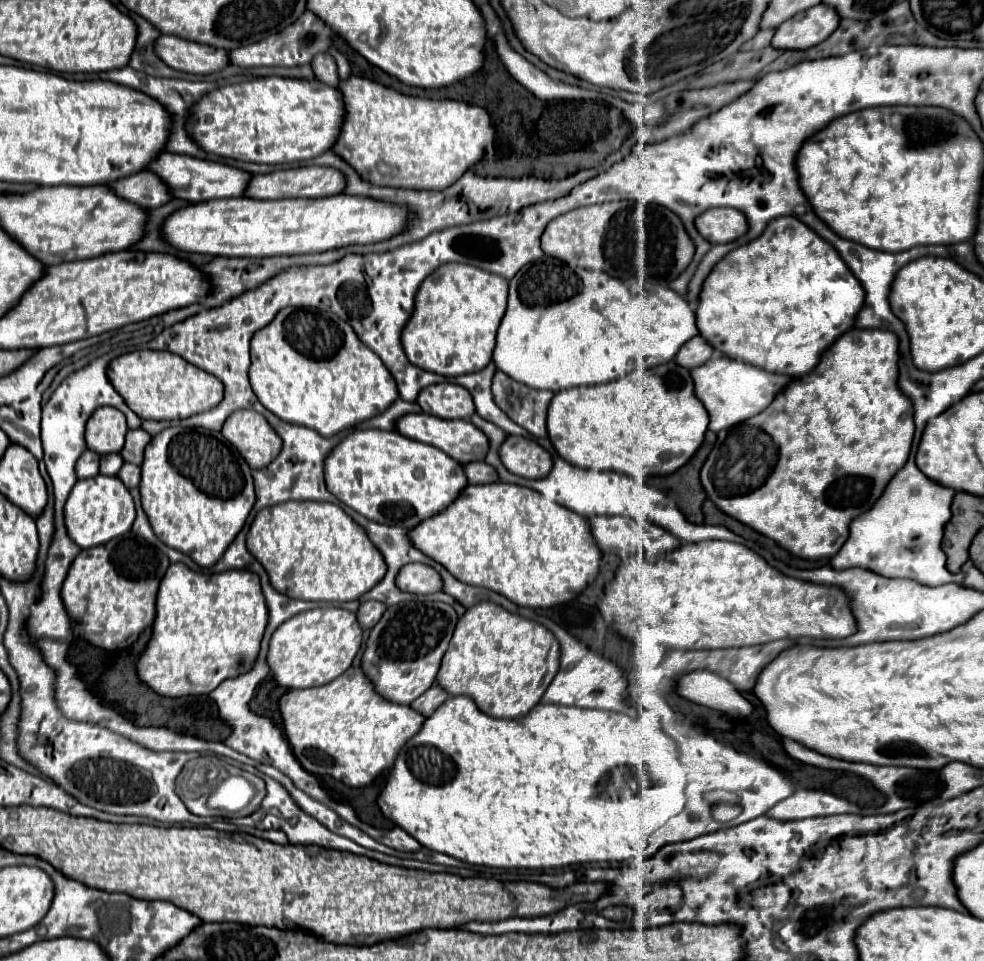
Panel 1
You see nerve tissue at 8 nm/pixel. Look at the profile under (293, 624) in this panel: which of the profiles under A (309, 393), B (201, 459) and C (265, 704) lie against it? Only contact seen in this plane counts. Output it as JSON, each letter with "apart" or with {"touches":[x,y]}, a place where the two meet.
{"A":"apart","B":"apart","C":{"touches":[278,683]}}

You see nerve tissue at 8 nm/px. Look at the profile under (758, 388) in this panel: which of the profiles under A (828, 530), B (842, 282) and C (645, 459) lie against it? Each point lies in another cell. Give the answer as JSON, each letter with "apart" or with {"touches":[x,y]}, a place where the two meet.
{"A":{"touches":[758,412]},"B":{"touches":[757,366]},"C":{"touches":[699,399]}}

